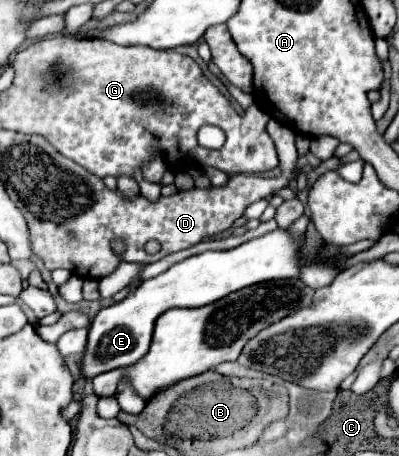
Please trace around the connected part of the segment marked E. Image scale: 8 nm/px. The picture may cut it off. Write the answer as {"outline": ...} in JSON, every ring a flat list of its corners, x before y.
{"outline":[[283,230,269,232,261,238,245,242,233,250,225,252,205,252,193,258,187,258,167,272,143,280,129,296,117,304,103,308,89,326,89,340,81,362,83,378,91,380,101,372,109,372,121,366,135,364,151,344,153,324,159,314,169,308,197,308,211,304,235,290,241,290,251,284,277,280,277,278,297,278,303,262,299,260,299,242]]}

